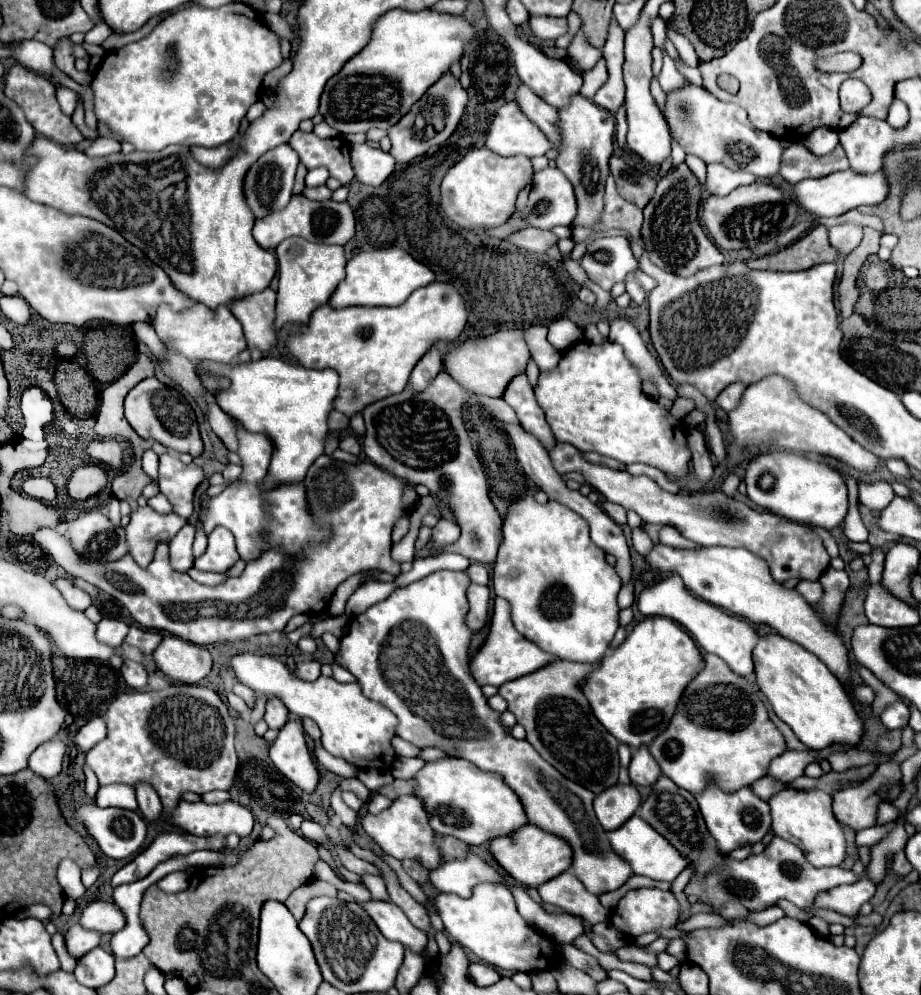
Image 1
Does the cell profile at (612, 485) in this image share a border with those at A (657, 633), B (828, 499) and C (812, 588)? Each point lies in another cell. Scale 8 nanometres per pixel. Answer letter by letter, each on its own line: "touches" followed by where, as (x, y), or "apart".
A: apart
B: touches (784, 517)
C: touches (809, 580)

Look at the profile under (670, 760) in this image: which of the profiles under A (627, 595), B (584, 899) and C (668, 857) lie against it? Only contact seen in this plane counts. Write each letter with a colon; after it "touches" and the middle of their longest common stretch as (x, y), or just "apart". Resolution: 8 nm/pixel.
A: apart
B: apart
C: apart

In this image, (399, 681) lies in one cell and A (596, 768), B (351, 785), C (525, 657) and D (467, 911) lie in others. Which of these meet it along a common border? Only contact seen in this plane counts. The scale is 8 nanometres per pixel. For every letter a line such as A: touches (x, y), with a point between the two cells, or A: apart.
A: touches (557, 768)
B: apart
C: touches (471, 674)
D: apart

